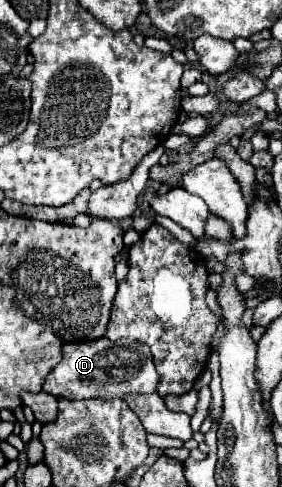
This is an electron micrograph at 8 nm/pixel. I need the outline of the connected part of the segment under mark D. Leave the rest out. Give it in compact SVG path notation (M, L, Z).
M107 338L83 342L83 344L65 344L61 350L61 362L51 368L47 380L43 382L43 392L53 396L65 396L71 400L83 398L123 398L127 392L155 392L157 372L151 360L151 352L145 344L123 338L111 342Z

